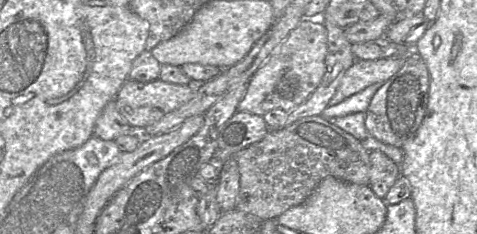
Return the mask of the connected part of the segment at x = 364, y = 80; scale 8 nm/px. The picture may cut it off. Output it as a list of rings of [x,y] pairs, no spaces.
[[[386,41],[383,57],[387,58],[377,60],[356,59],[354,64],[344,74],[328,105],[336,105],[374,83],[384,84],[403,66],[406,59],[404,56],[392,56],[394,56],[396,51],[412,47]]]

